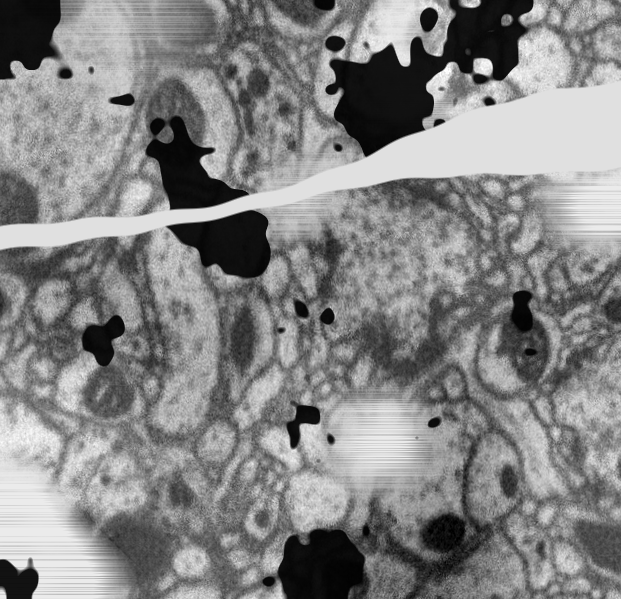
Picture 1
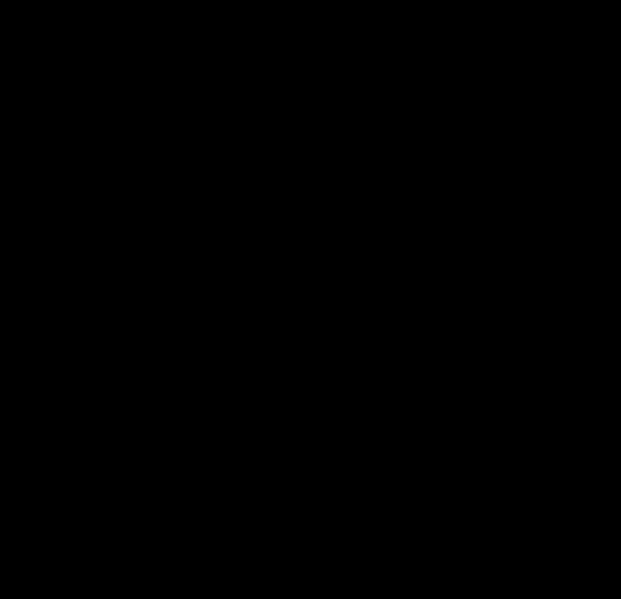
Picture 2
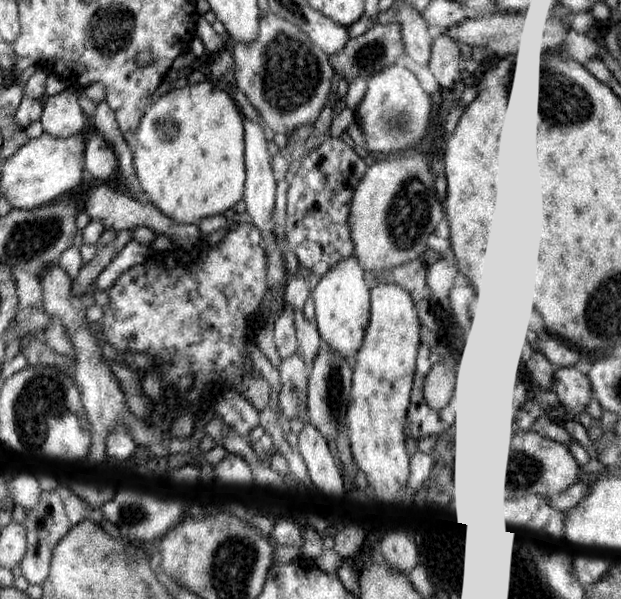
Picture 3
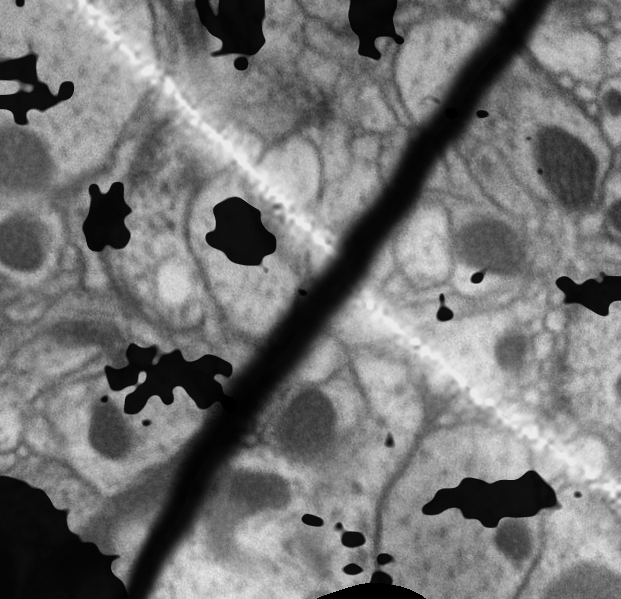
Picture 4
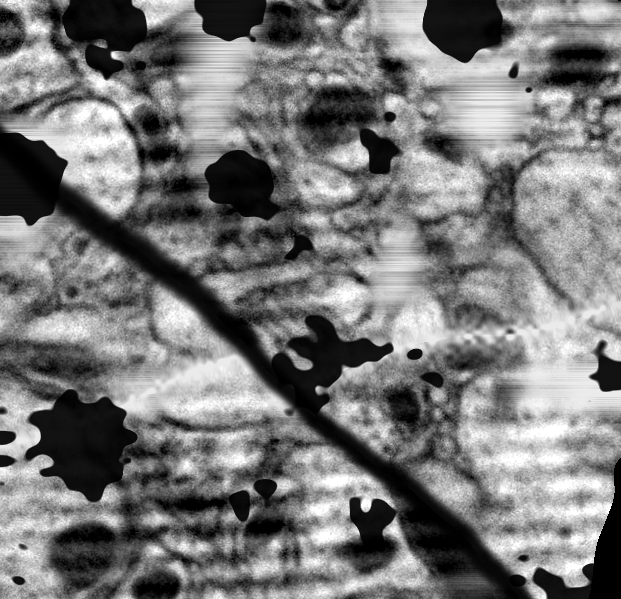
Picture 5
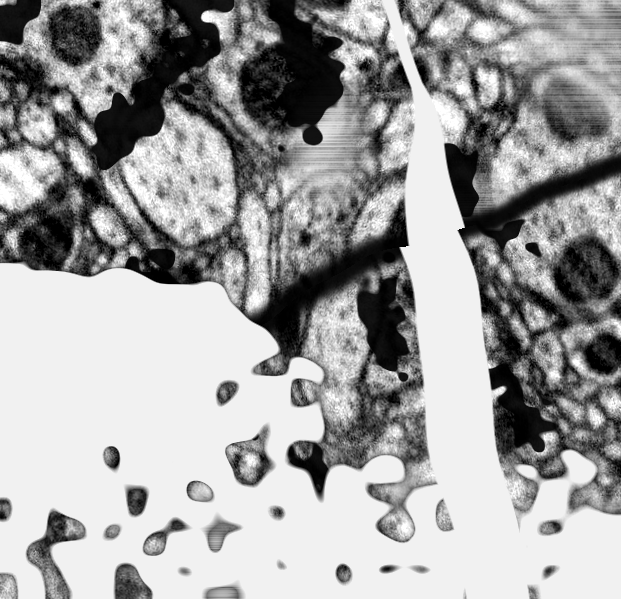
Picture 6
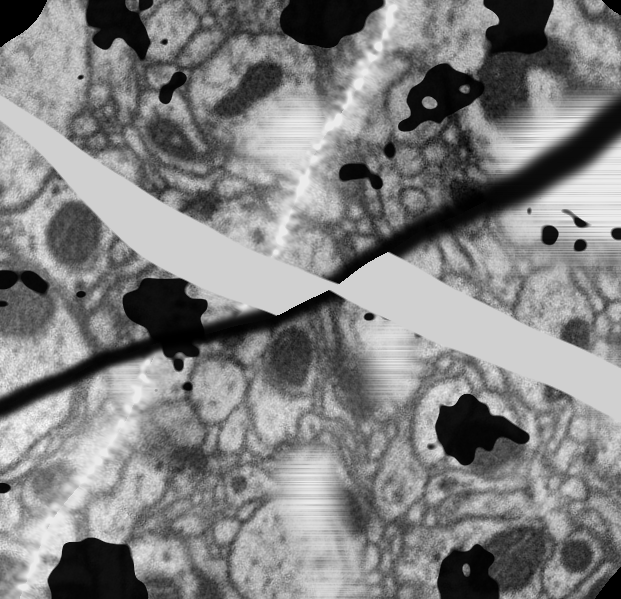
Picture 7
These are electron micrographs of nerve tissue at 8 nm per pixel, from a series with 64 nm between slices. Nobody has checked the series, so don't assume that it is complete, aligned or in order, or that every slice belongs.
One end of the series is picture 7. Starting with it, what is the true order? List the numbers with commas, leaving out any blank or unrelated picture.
7, 4, 5, 6, 3, 1

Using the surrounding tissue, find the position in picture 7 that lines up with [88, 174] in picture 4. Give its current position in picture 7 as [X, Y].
[91, 335]

